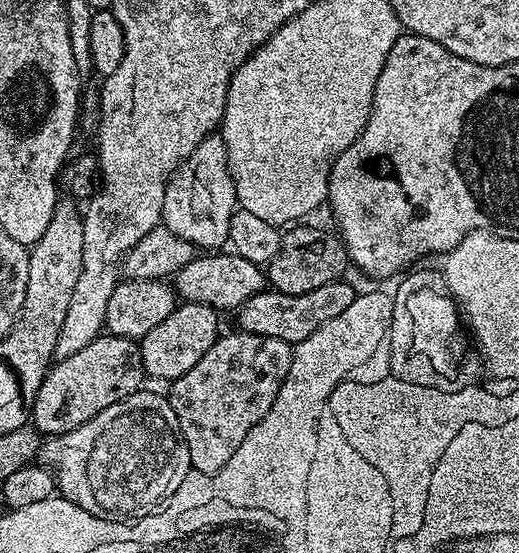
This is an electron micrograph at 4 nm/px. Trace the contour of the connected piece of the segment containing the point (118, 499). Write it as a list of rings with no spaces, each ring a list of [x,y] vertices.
[[[149,389],[138,391],[116,405],[108,405],[108,409],[96,413],[96,417],[92,417],[87,423],[72,429],[66,435],[55,435],[47,438],[42,444],[40,459],[45,466],[53,471],[56,480],[56,491],[61,498],[80,505],[80,509],[84,509],[89,515],[111,521],[137,521],[154,514],[165,504],[167,499],[174,496],[176,489],[180,489],[180,481],[184,481],[184,477],[188,477],[192,470],[190,458],[188,457],[188,445],[180,433],[180,421],[176,421],[176,413],[172,409],[169,398],[165,394],[157,395],[156,392],[149,391]]]

